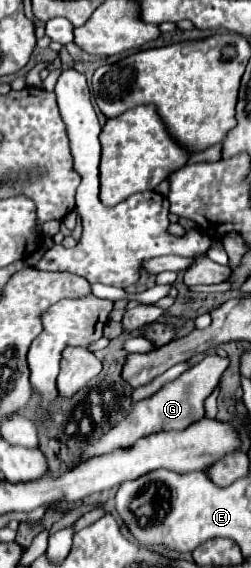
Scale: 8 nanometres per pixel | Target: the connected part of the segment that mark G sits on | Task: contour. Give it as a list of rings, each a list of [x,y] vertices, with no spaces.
[[[207,354],[199,364],[195,364],[191,370],[183,372],[177,380],[165,384],[157,394],[137,402],[125,420],[115,424],[107,434],[93,440],[93,444],[83,450],[83,460],[107,454],[115,448],[127,448],[141,436],[147,436],[147,434],[153,434],[159,430],[185,430],[193,422],[201,420],[205,414],[203,402],[211,394],[211,390],[217,386],[219,378],[227,370],[227,366],[229,366],[229,358],[221,358],[217,354]]]

